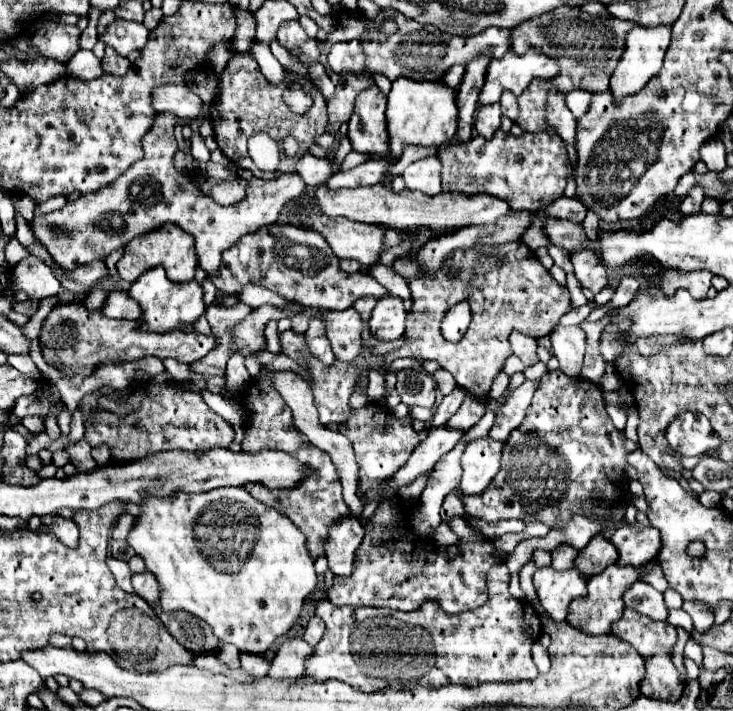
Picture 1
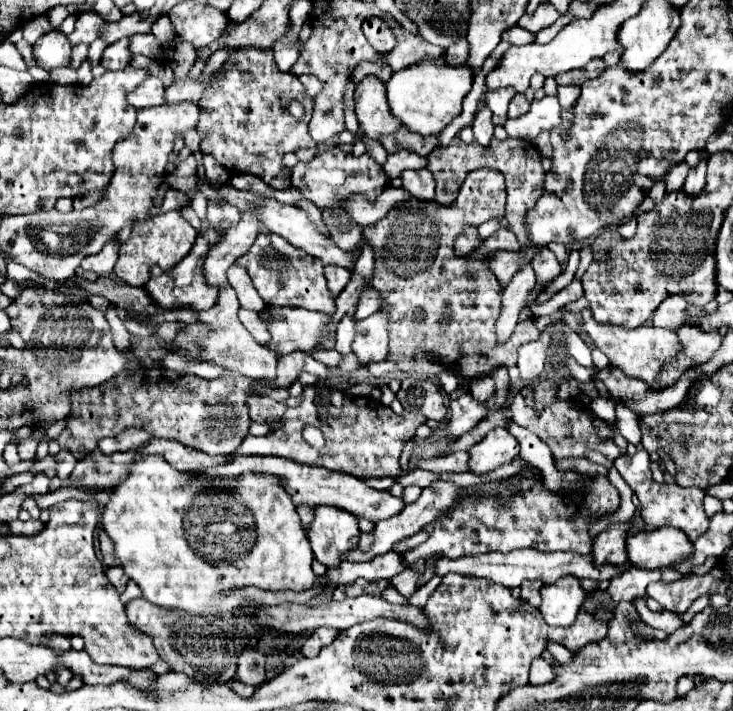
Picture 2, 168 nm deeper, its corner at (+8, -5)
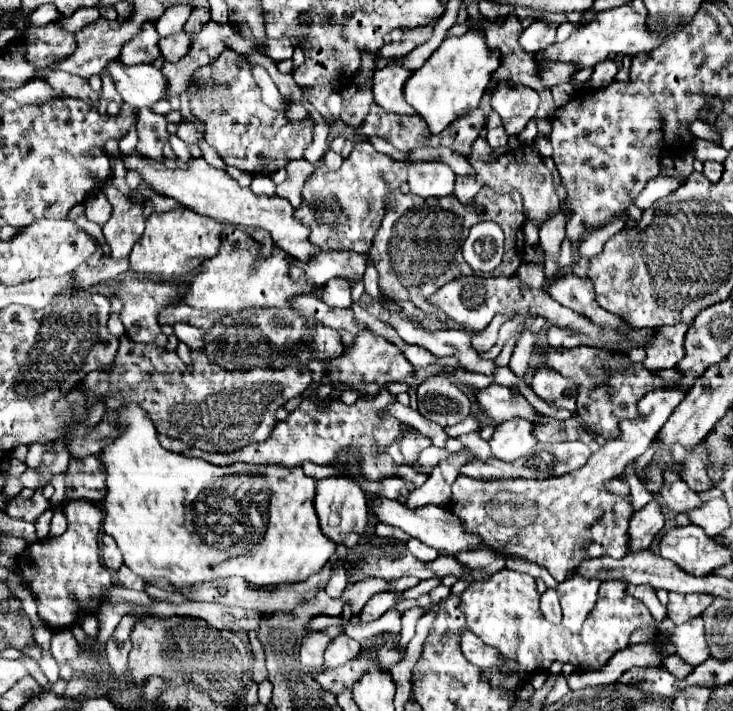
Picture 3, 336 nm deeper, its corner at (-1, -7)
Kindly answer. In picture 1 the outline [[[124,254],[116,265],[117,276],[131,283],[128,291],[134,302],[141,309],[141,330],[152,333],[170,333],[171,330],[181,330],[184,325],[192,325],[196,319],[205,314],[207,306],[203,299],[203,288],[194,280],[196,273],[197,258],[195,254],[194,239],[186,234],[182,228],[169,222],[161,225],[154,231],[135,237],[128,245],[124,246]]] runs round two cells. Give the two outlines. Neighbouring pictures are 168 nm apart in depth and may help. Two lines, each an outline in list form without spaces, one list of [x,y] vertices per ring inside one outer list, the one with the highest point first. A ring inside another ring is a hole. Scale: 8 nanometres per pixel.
[[[167,222],[161,225],[161,228],[135,237],[123,248],[122,259],[116,265],[118,269],[116,275],[128,283],[133,284],[144,272],[149,272],[149,269],[159,266],[165,270],[171,283],[184,284],[194,280],[197,265],[194,239],[176,224]]]
[[[162,266],[153,267],[144,272],[125,292],[141,309],[141,330],[152,333],[170,333],[181,330],[184,325],[192,325],[196,319],[205,314],[207,306],[203,299],[203,288],[196,280],[184,284],[174,284],[168,280]]]

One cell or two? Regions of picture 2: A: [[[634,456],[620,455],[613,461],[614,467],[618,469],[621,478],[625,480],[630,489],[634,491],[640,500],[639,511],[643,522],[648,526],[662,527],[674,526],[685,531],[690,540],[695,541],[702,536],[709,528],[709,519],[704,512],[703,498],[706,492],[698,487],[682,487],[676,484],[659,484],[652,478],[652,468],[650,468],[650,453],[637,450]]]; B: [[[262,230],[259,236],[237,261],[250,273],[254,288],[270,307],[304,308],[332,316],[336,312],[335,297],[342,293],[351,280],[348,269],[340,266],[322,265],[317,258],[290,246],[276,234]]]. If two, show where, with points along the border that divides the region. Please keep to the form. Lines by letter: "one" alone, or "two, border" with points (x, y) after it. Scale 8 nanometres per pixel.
A: one
B: two, border (324, 266), (323, 273), (327, 287), (334, 297)

